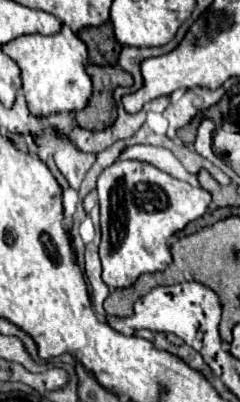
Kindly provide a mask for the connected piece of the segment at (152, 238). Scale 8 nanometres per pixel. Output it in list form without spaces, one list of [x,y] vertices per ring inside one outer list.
[[[114,161],[98,177],[102,281],[110,289],[130,287],[142,273],[164,271],[172,263],[168,239],[204,215],[210,193],[192,187],[144,161]]]

